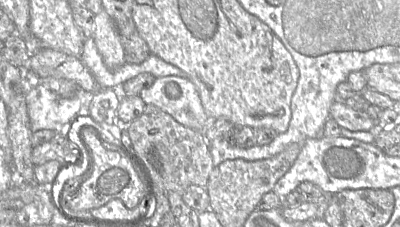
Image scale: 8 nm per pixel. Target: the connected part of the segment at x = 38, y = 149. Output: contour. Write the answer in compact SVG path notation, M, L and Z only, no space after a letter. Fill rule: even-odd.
M59 134L54 139L33 147L31 160L34 166L48 161L57 161L61 166L75 164L80 160L80 151L65 134Z

